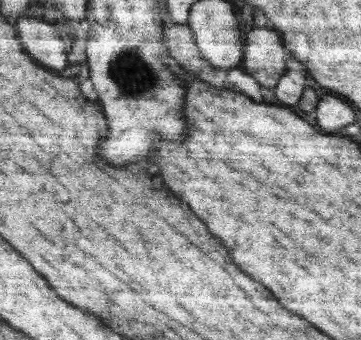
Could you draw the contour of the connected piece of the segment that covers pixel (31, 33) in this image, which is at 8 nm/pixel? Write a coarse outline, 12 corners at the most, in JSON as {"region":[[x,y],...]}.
{"region":[[20,17],[20,39],[36,61],[56,71],[68,65],[50,23]]}

